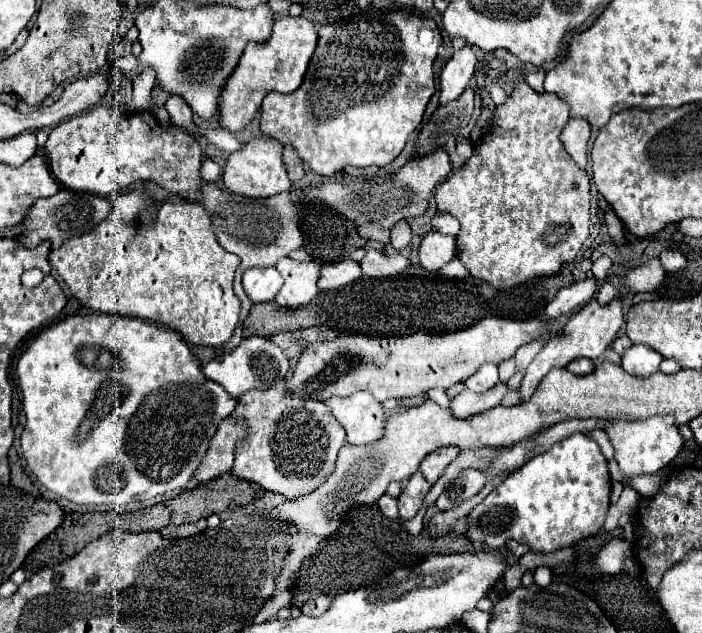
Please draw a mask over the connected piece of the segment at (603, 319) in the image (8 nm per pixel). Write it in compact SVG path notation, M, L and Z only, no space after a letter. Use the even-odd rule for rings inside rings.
M592 300L588 306L584 306L582 310L578 310L568 324L564 326L564 330L560 330L560 334L552 336L552 340L548 340L542 348L542 352L532 360L532 364L528 366L522 384L518 388L520 394L520 402L526 402L532 392L536 390L536 386L540 384L540 380L552 370L552 368L566 368L570 362L578 360L578 358L600 358L604 354L604 350L614 342L620 326L622 326L622 300L612 300L612 304L608 304L608 308L600 308L600 304L596 300Z

